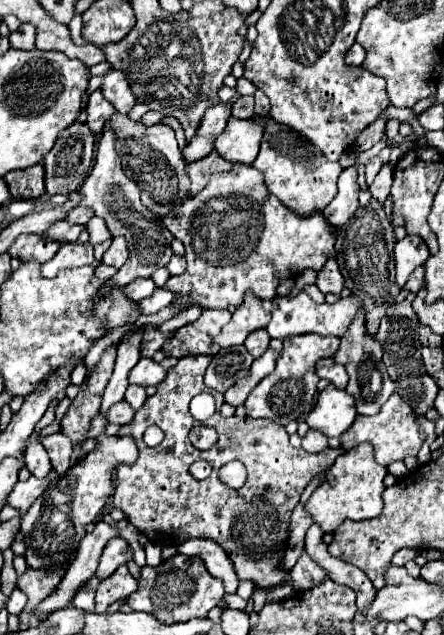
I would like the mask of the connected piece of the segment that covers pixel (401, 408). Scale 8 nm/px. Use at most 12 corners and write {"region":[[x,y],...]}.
{"region":[[398,393],[372,417],[356,415],[340,439],[346,451],[372,443],[388,465],[424,443]]}

